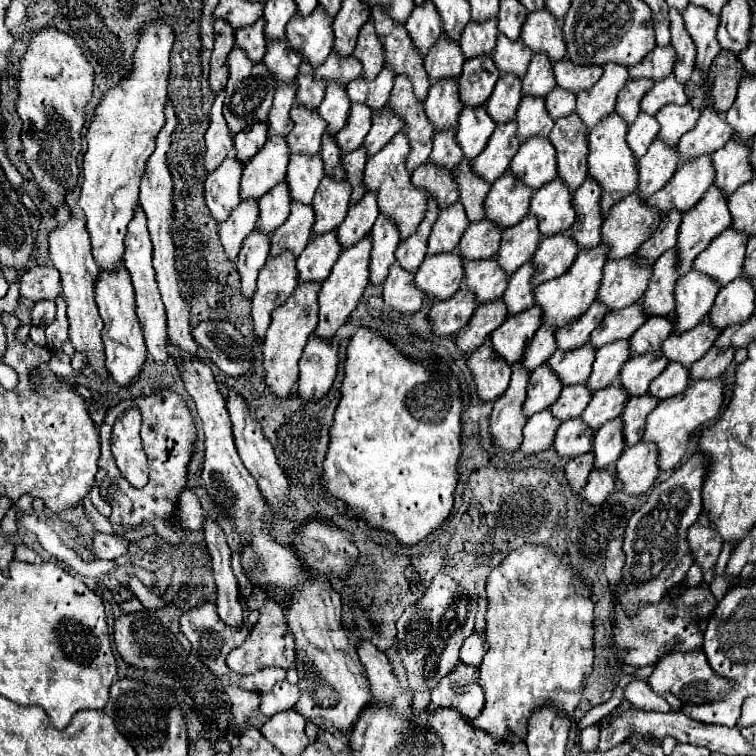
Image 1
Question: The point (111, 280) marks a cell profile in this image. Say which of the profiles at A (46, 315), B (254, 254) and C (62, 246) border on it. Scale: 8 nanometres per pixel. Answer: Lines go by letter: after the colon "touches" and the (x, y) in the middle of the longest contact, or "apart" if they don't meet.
A: apart
B: apart
C: touches (103, 325)

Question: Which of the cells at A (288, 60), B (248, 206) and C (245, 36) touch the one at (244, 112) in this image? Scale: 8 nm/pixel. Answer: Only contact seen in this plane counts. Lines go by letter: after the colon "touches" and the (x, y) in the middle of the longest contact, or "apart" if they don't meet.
A: touches (269, 72)
B: apart
C: touches (246, 56)

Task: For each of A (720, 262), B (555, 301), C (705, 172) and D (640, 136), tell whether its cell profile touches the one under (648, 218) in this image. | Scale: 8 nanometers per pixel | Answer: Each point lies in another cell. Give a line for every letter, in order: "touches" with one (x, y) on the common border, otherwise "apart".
A: apart
B: touches (607, 250)
C: touches (651, 209)
D: apart

